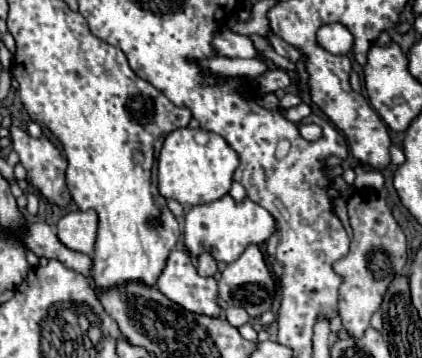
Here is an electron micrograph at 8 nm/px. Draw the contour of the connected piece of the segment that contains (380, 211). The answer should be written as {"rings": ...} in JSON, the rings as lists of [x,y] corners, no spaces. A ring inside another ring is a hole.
{"rings":[[[354,193],[347,202],[347,209],[354,229],[354,241],[350,245],[350,253],[334,263],[334,271],[344,277],[344,283],[340,285],[338,311],[348,335],[360,339],[360,335],[370,327],[370,317],[378,311],[390,281],[406,265],[406,237],[394,221],[386,201],[376,193]]]}

